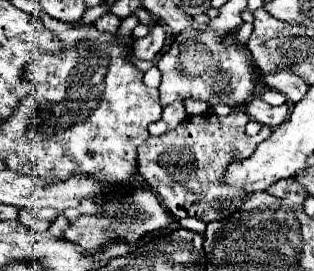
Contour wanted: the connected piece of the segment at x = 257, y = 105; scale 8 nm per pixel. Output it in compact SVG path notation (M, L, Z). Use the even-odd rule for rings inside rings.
M251 99L247 105L249 105L249 117L267 125L267 127L271 127L271 129L279 127L287 119L287 113L289 113L287 105L271 107L263 99Z

